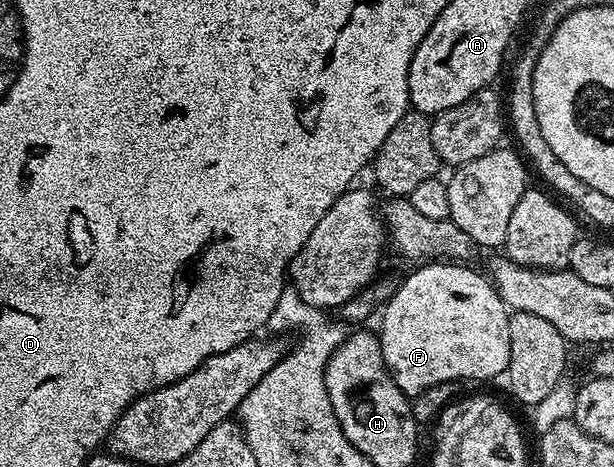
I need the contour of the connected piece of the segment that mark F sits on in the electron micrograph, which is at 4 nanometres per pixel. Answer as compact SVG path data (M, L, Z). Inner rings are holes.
M425 262L414 267L417 269L405 281L402 279L398 283L392 298L380 313L379 335L385 364L399 390L410 398L439 382L493 380L509 367L510 309L506 308L496 288L484 275L481 277L475 269L464 268L465 266L461 262Z

